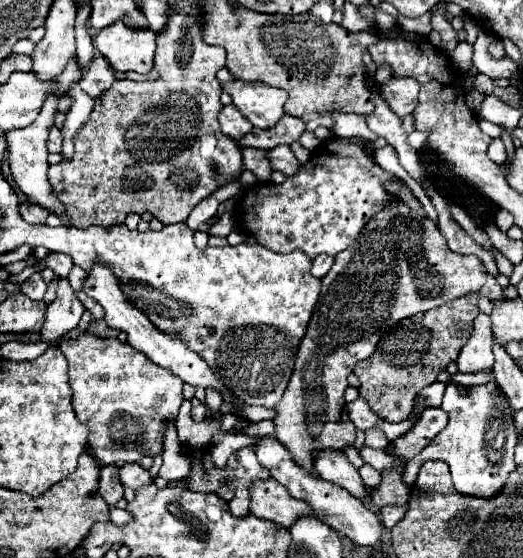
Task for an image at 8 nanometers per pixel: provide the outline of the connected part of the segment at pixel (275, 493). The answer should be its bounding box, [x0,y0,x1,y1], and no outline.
[249,478,313,528]

